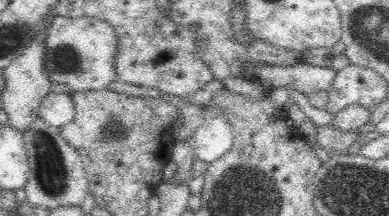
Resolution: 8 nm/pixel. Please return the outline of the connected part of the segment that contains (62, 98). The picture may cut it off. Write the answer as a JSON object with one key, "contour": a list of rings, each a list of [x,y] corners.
{"contour":[[[66,90],[50,92],[42,101],[38,115],[51,127],[63,128],[75,116],[75,105]]]}

